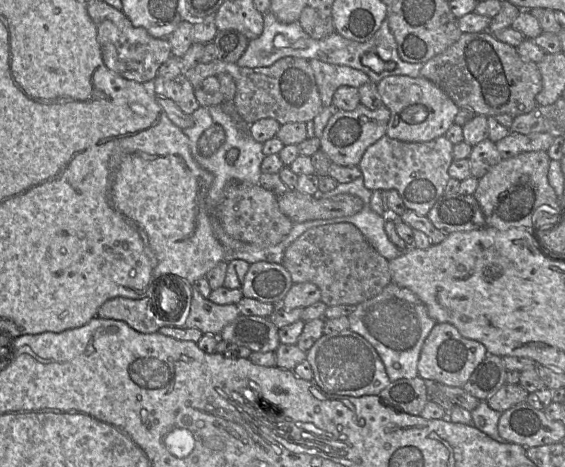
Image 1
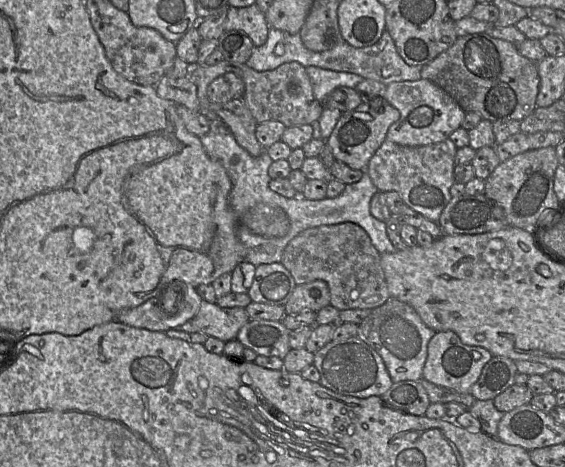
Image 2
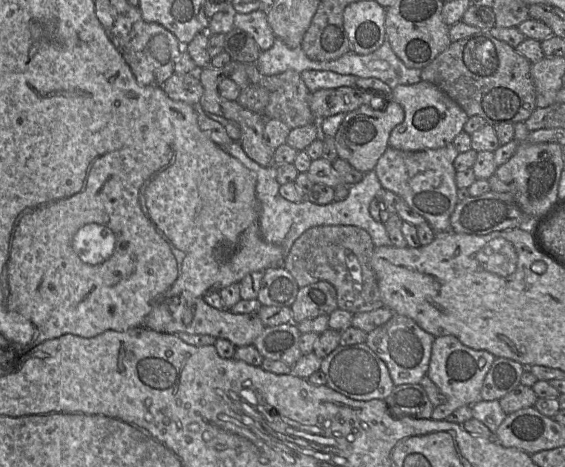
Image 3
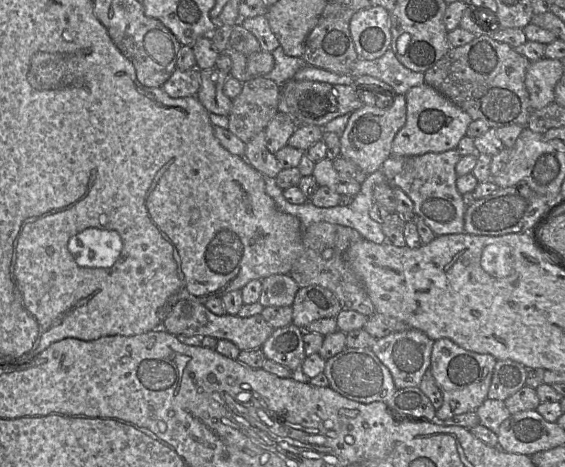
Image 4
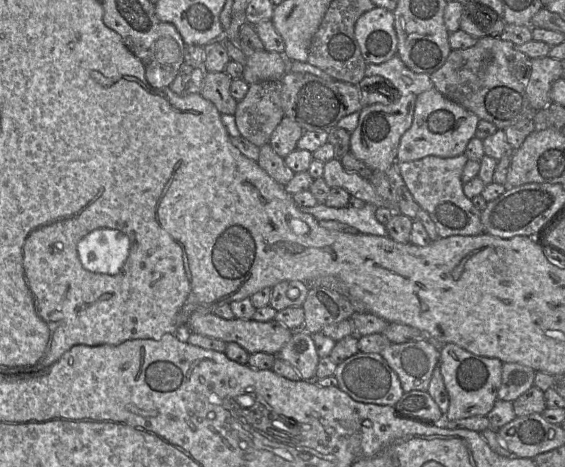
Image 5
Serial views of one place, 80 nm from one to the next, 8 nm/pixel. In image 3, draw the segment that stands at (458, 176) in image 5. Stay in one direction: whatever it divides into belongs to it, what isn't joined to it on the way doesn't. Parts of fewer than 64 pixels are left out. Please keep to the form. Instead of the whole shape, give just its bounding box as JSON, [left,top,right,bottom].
[374,144,459,233]

